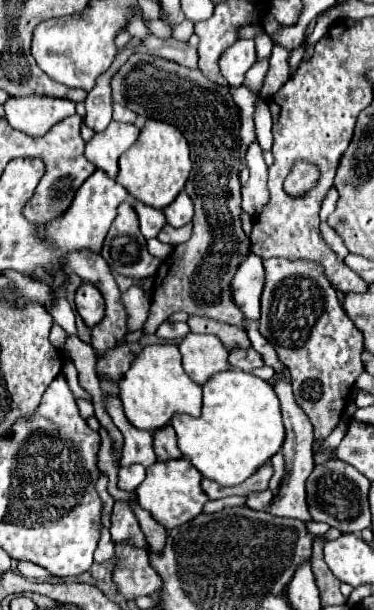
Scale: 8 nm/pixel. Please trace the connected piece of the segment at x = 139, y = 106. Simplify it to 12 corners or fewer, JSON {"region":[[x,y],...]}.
{"region":[[149,53],[113,103],[175,125],[193,235],[161,263],[143,331],[177,311],[243,327],[241,111],[229,85]]}

